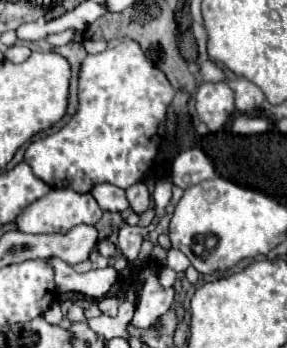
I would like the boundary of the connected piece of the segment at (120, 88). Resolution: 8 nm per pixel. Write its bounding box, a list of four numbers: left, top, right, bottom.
[25,39,175,191]

